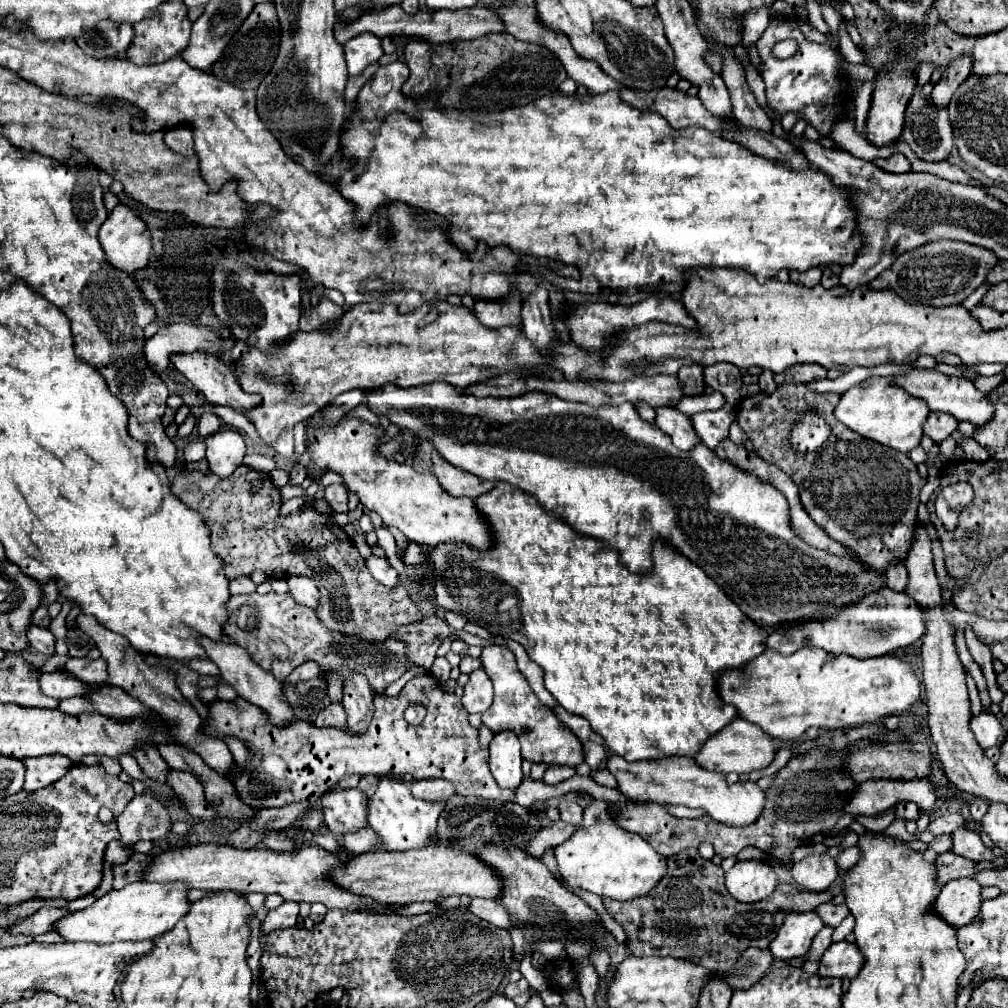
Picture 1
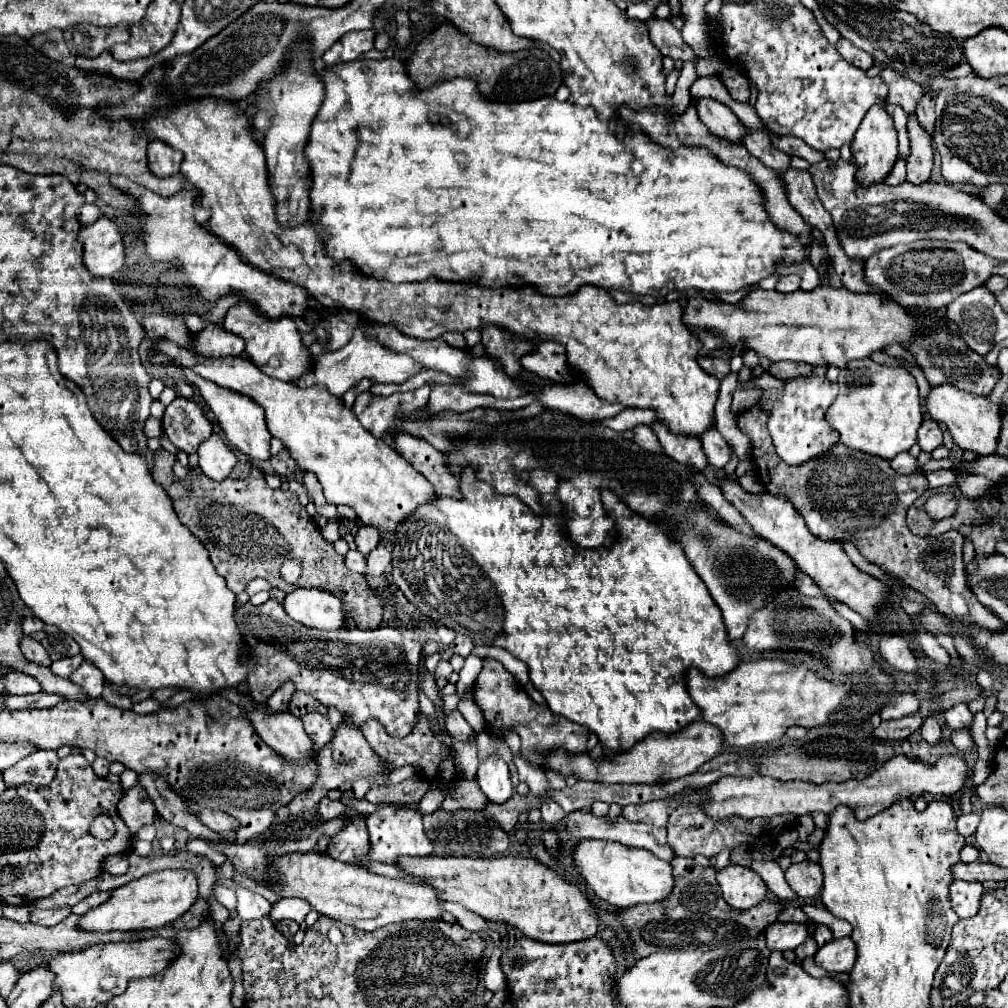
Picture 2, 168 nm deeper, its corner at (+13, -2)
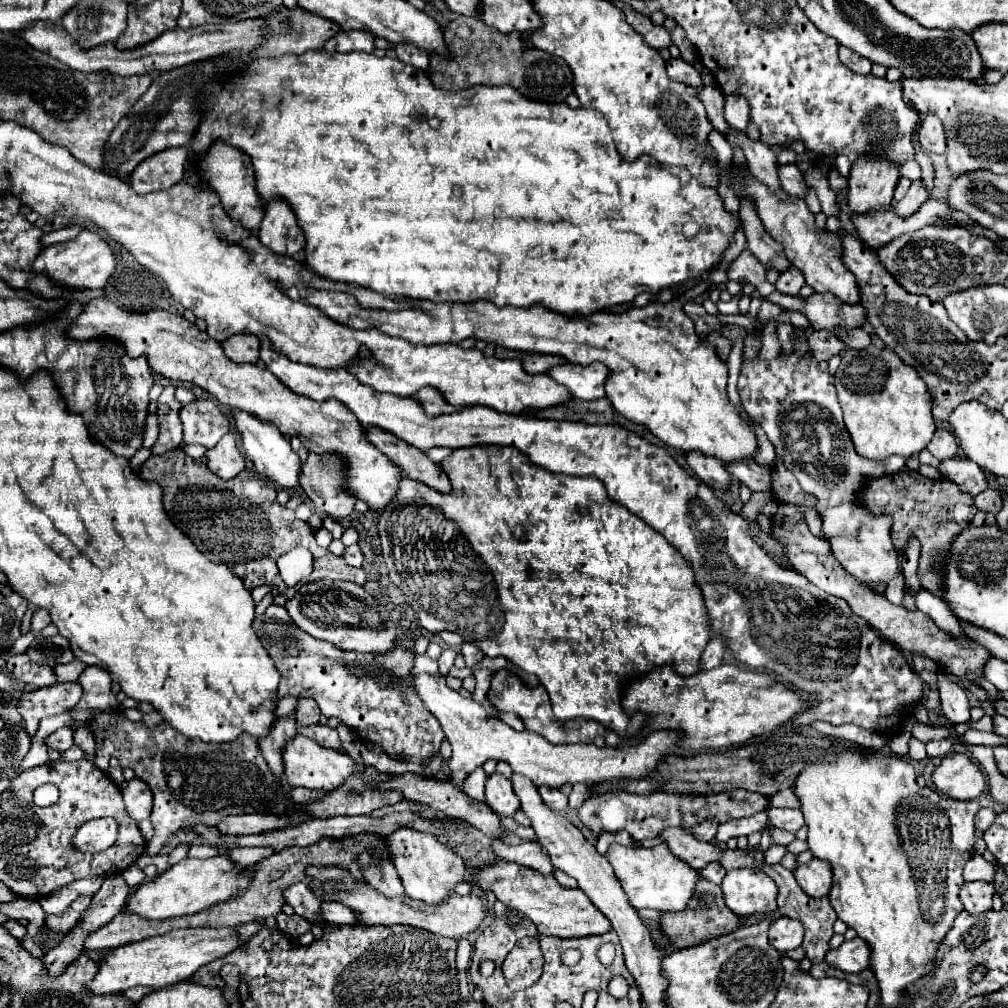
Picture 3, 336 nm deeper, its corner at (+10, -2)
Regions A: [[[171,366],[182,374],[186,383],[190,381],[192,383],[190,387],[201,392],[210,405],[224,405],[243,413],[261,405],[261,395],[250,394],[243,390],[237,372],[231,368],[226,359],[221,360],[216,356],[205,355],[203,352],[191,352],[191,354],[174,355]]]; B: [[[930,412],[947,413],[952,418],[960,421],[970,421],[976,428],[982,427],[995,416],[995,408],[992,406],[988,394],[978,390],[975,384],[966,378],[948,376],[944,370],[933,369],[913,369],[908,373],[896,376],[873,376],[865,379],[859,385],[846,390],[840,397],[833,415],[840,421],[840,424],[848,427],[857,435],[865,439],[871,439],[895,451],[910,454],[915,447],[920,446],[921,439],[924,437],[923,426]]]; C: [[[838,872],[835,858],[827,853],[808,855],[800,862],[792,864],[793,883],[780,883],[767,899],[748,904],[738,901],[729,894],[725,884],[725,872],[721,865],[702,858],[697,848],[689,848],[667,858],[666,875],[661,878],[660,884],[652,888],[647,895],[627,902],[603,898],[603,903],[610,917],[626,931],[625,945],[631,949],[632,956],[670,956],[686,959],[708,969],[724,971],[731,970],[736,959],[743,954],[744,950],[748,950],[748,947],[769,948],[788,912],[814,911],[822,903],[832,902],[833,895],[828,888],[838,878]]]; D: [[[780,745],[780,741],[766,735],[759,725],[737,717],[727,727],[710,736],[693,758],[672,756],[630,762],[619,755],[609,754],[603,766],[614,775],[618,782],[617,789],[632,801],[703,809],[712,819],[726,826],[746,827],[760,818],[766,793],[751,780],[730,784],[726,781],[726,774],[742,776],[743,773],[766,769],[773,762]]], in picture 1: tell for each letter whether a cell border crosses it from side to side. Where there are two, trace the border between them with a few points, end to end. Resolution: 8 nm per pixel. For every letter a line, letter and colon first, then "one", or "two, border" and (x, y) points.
A: one
B: two, border (894, 377), (892, 380), (894, 383), (901, 386), (908, 393), (919, 397), (930, 411)
C: two, border (793, 884), (814, 892), (827, 890)
D: two, border (693, 757), (697, 764), (707, 770), (719, 771), (725, 774)

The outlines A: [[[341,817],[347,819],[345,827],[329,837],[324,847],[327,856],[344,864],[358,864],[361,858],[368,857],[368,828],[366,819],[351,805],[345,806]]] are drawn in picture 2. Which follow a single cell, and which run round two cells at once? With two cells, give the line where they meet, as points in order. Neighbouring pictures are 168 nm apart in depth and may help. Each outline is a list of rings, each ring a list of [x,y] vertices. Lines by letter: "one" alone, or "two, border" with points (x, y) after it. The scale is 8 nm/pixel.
A: one

